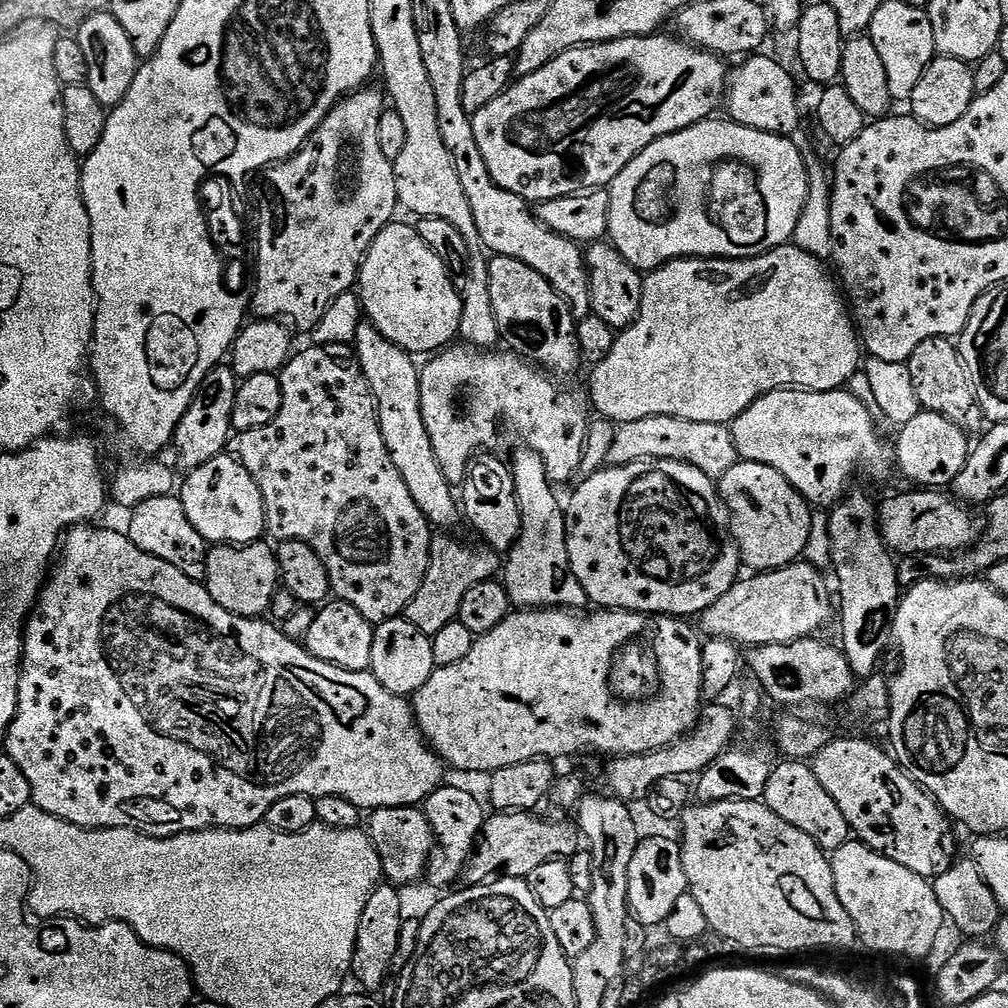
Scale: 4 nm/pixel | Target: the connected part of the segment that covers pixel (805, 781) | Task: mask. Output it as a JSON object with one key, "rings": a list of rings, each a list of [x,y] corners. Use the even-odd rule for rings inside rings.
{"rings":[[[790,759],[780,763],[784,764],[777,763],[766,782],[763,803],[774,810],[778,818],[786,818],[790,826],[798,826],[802,834],[810,834],[810,838],[814,838],[814,842],[818,842],[825,853],[838,850],[838,846],[842,846],[850,838],[850,829],[842,810],[838,810],[838,802],[834,802],[834,798],[826,794],[822,782],[818,782],[807,763]]]}

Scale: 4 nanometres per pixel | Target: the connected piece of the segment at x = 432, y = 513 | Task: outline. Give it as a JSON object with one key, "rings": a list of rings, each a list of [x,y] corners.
{"rings":[[[361,322],[356,331],[354,359],[359,364],[366,382],[376,399],[376,413],[380,419],[382,442],[390,454],[390,462],[398,466],[410,498],[418,502],[418,510],[427,518],[429,525],[440,530],[448,527],[462,516],[462,508],[452,497],[453,485],[449,484],[438,458],[434,458],[434,446],[430,446],[430,434],[426,434],[426,422],[422,422],[420,401],[420,368],[415,364],[413,353],[390,342],[375,326]]]}

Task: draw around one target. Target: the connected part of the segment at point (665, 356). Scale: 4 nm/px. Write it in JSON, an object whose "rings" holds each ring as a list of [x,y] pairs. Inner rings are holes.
{"rings":[[[789,242],[780,248],[762,252],[758,256],[750,256],[747,260],[721,260],[719,258],[685,258],[672,260],[655,268],[644,276],[642,290],[642,306],[638,318],[617,335],[614,346],[602,362],[591,369],[592,377],[588,380],[586,396],[597,417],[612,421],[619,426],[626,422],[634,422],[638,418],[651,416],[673,416],[686,418],[690,422],[714,422],[731,425],[738,419],[759,396],[767,392],[776,392],[780,388],[799,388],[809,392],[834,392],[845,387],[844,384],[852,375],[857,375],[862,364],[862,345],[856,330],[849,305],[842,295],[842,288],[835,279],[828,277],[825,265],[817,256],[806,250],[797,248]]]}

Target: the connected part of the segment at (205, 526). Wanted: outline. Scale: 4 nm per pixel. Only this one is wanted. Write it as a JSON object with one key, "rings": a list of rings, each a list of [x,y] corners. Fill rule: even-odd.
{"rings":[[[235,455],[210,458],[210,462],[191,469],[185,476],[188,477],[185,480],[183,477],[178,488],[180,501],[186,510],[186,518],[190,518],[194,530],[198,530],[209,545],[255,544],[265,535],[262,494]]]}

